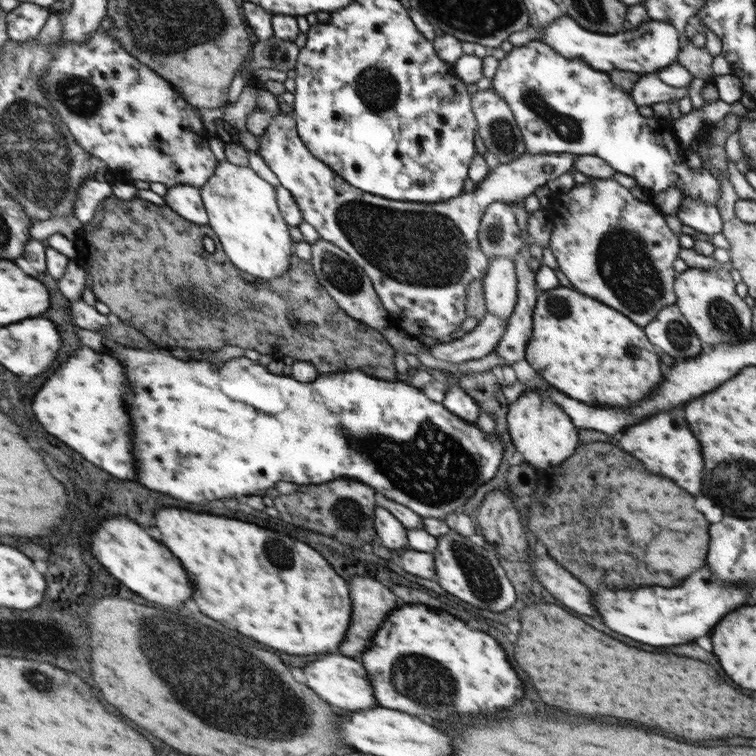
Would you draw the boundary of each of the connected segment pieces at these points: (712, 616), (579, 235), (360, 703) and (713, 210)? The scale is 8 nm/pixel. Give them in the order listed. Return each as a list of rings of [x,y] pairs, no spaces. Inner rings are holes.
[[[699,568],[693,575],[687,576],[683,584],[675,585],[679,588],[661,588],[661,586],[641,585],[635,589],[599,589],[591,591],[591,604],[599,614],[599,622],[605,624],[609,630],[633,638],[635,642],[649,644],[649,646],[671,646],[671,644],[685,644],[697,636],[711,632],[715,622],[729,610],[741,606],[745,602],[747,586],[725,586],[715,576],[711,576],[709,568]]]
[[[587,177],[587,181],[581,184],[575,183],[573,187],[569,190],[564,190],[559,194],[556,194],[558,198],[558,209],[559,218],[564,220],[564,225],[566,230],[563,232],[559,232],[557,230],[557,234],[561,234],[563,236],[563,242],[559,244],[555,244],[555,230],[551,229],[550,237],[549,237],[549,246],[552,250],[553,257],[557,261],[557,268],[563,272],[567,280],[571,284],[571,288],[575,291],[582,293],[583,295],[587,294],[587,296],[595,296],[595,300],[603,300],[603,304],[607,304],[609,308],[619,308],[619,312],[623,312],[625,316],[631,316],[631,320],[635,320],[635,324],[637,326],[645,326],[647,322],[651,322],[651,319],[655,318],[655,315],[658,314],[659,311],[662,310],[663,307],[667,305],[673,305],[675,302],[675,294],[673,294],[674,284],[673,280],[675,279],[675,272],[673,272],[673,260],[677,258],[677,252],[679,252],[679,244],[677,244],[677,236],[665,226],[665,222],[663,222],[663,216],[661,214],[657,214],[655,212],[655,208],[651,206],[651,203],[639,202],[639,200],[633,198],[631,193],[629,193],[629,189],[619,185],[614,179],[594,179],[591,177]]]
[[[325,654],[323,658],[305,664],[301,668],[301,672],[303,672],[307,688],[311,688],[327,704],[341,708],[343,712],[367,709],[377,704],[373,690],[371,690],[370,677],[367,676],[367,670],[362,668],[358,658],[351,660],[351,658],[339,656],[339,654]]]
[[[683,197],[675,210],[675,216],[681,224],[693,228],[696,232],[712,235],[721,232],[722,218],[715,205],[703,203],[701,199]]]

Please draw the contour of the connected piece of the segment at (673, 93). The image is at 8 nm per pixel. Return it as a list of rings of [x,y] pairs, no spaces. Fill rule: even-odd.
[[[648,74],[647,76],[639,77],[639,80],[635,81],[633,87],[629,91],[631,100],[639,106],[650,106],[655,102],[677,102],[684,96],[689,97],[689,86],[683,86],[681,88],[675,88],[663,84],[655,74]]]

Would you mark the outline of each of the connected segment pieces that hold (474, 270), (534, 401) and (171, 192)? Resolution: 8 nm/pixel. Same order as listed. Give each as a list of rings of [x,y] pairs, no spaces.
[[[293,112],[277,113],[268,120],[265,132],[257,138],[258,155],[275,174],[279,184],[291,193],[303,221],[317,231],[319,238],[341,249],[355,266],[361,268],[388,314],[389,327],[403,330],[415,339],[427,336],[441,343],[451,342],[451,334],[459,330],[459,324],[467,318],[466,289],[471,280],[482,279],[486,275],[487,258],[479,250],[477,227],[487,205],[494,200],[510,204],[522,201],[548,180],[570,172],[575,158],[574,154],[567,152],[537,155],[524,152],[507,164],[499,163],[479,184],[475,184],[471,192],[463,192],[454,199],[439,204],[397,202],[361,192],[314,157],[298,138]]]
[[[541,394],[523,396],[523,400],[514,402],[515,404],[506,404],[506,424],[515,450],[523,456],[527,464],[545,470],[561,464],[563,460],[569,459],[574,454],[577,432],[569,422],[569,418],[559,408],[551,406],[551,402]]]
[[[177,184],[167,187],[162,198],[169,208],[174,209],[185,220],[190,220],[193,224],[207,225],[208,218],[203,208],[199,188]]]

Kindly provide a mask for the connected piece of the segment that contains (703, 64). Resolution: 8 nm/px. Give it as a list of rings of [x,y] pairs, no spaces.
[[[698,39],[685,44],[682,50],[679,50],[676,62],[683,66],[692,77],[701,78],[707,82],[714,80],[714,75],[711,73],[712,58]]]

